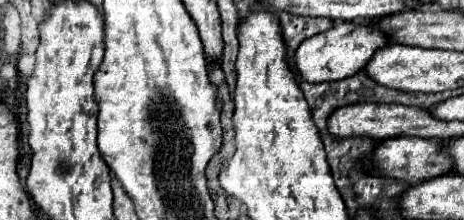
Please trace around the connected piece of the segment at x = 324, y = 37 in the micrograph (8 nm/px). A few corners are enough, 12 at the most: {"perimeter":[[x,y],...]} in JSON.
{"perimeter":[[342,22],[294,54],[310,84],[360,72],[382,48],[370,24]]}

